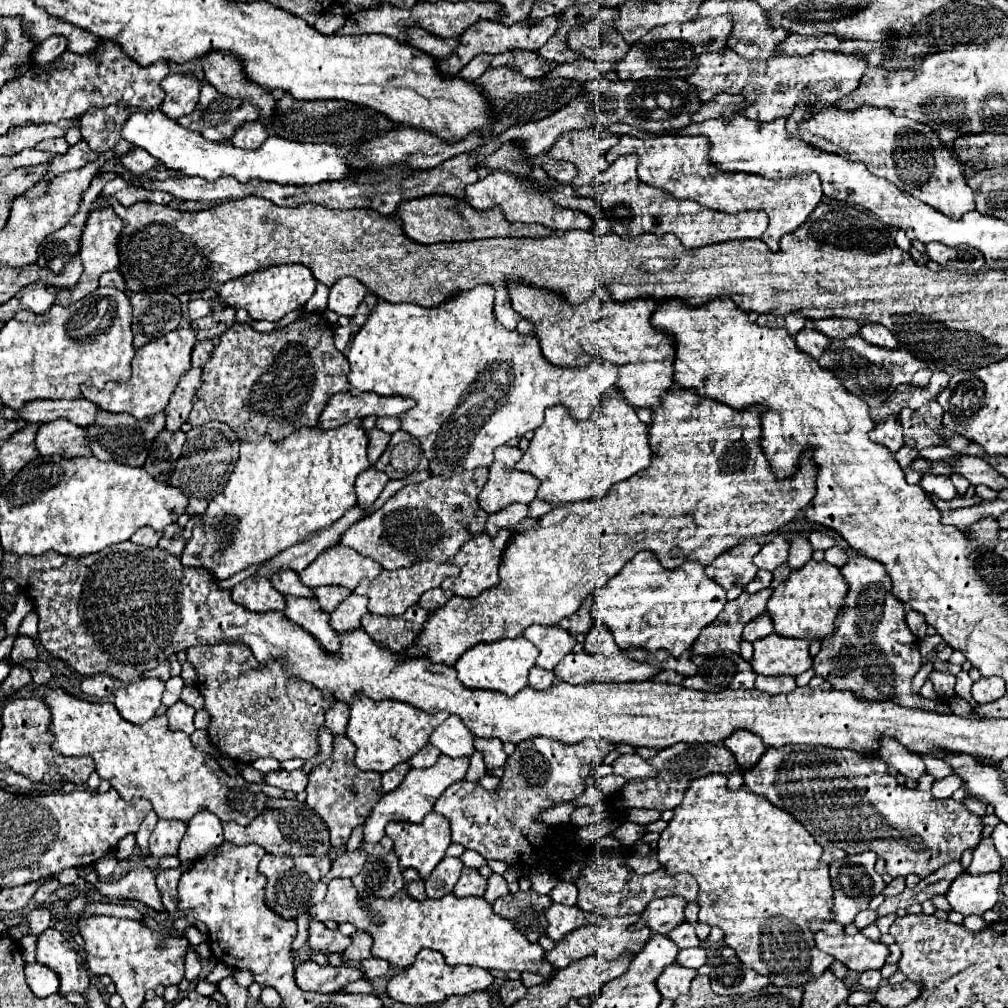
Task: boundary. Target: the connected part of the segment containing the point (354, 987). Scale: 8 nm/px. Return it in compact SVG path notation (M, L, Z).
M359 979L359 981L349 983L349 985L343 987L341 991L347 991L347 993L373 993L373 985L371 985L371 981L367 981L367 979Z

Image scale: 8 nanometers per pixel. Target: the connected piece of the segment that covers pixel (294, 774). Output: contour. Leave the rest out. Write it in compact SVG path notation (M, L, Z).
M277 771L277 773L269 773L265 775L265 781L269 785L281 787L283 791L293 791L293 793L303 793L307 787L307 773L305 771Z

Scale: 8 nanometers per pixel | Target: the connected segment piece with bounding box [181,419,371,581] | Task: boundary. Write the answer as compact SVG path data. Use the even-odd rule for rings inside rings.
M355 419L329 431L319 425L299 427L279 443L269 435L263 435L257 443L241 441L233 473L193 527L181 563L185 567L205 567L221 581L253 563L273 559L309 533L337 521L357 503L355 477L371 467L367 459L369 435L361 421Z

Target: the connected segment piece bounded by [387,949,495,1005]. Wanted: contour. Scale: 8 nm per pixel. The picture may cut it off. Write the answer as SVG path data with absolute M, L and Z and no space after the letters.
M421 949L415 963L389 981L387 993L401 1003L429 1005L429 1003L441 1003L447 995L465 995L465 993L489 989L493 985L493 981L495 981L495 977L487 969L469 967L469 965L451 967L445 963L445 959L443 959L443 955L439 955L439 951Z

